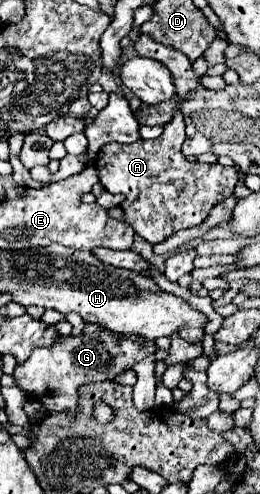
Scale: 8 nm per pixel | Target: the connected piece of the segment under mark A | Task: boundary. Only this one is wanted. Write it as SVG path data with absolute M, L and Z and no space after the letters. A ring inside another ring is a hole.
M177 109L161 137L129 145L107 143L95 161L101 185L113 195L123 195L119 207L125 211L125 221L149 243L159 243L179 229L197 227L219 201L233 195L239 183L239 167L189 161L181 153L183 137L183 113Z

